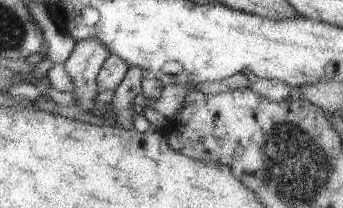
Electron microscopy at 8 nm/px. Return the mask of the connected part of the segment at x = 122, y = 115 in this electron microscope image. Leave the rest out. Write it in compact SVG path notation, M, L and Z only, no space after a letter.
M128 65L127 70L125 71L124 77L121 79L121 82L114 88L113 96L110 101L110 110L114 113L113 119L115 120L115 125L117 127L122 127L123 129L133 129L133 98L137 96L140 92L140 82L141 78L141 69L135 65Z

